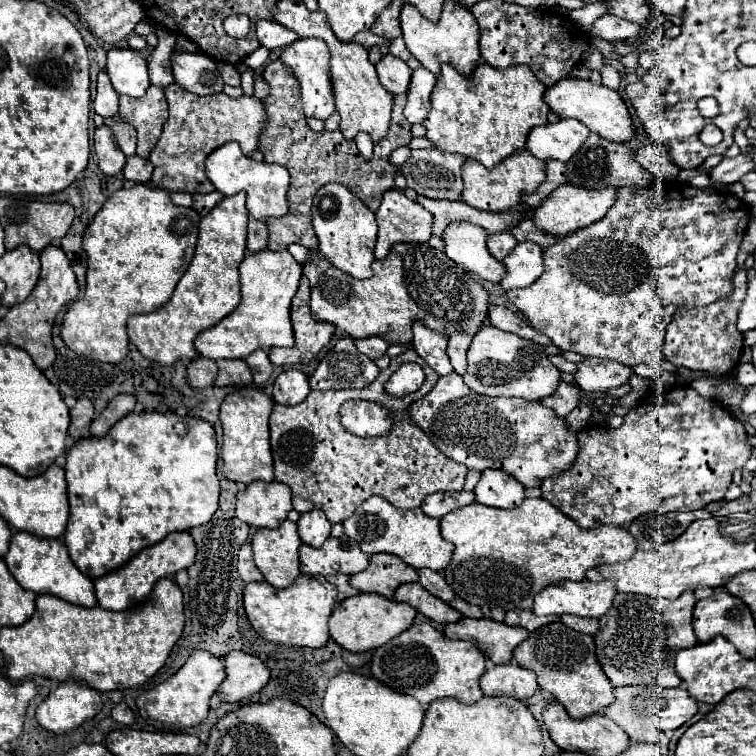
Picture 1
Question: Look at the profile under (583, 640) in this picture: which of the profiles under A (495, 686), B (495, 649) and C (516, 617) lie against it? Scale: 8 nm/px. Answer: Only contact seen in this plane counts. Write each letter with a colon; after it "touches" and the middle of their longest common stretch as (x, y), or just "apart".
A: touches (528, 669)
B: touches (518, 645)
C: touches (544, 625)

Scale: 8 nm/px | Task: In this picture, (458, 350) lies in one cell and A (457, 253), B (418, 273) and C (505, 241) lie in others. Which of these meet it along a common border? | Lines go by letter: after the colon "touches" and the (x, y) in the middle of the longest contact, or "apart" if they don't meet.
A: apart
B: touches (463, 331)
C: apart

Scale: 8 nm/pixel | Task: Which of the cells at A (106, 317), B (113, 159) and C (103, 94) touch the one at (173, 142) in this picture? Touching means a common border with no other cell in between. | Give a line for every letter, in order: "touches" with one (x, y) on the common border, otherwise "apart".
A: touches (160, 187)
B: apart
C: apart

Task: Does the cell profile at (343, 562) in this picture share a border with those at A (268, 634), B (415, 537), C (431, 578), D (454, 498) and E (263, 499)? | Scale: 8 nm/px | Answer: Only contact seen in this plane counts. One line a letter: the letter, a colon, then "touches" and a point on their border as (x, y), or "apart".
A: touches (316, 574)
B: touches (357, 543)
C: apart
D: apart
E: apart

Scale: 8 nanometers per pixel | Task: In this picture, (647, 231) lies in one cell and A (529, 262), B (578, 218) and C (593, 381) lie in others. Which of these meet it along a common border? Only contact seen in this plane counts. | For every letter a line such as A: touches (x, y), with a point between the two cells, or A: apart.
A: touches (536, 279)
B: touches (600, 219)
C: touches (611, 359)

